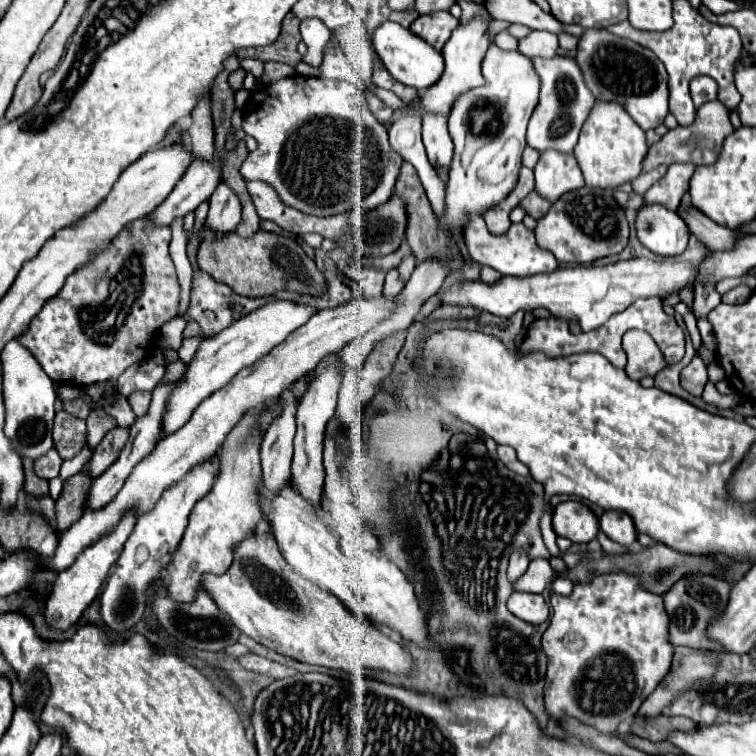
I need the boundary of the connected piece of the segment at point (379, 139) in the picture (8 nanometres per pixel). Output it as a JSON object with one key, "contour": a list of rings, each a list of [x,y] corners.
{"contour":[[[292,76],[276,84],[262,86],[244,106],[244,132],[254,136],[258,148],[248,154],[240,172],[244,180],[264,180],[280,196],[280,200],[304,214],[336,216],[354,208],[374,210],[388,202],[400,174],[402,158],[388,142],[388,130],[374,118],[362,96],[344,80]]]}

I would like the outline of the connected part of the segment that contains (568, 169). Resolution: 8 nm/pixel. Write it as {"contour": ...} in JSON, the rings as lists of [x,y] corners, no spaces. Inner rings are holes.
{"contour":[[[556,150],[542,152],[534,174],[536,192],[548,202],[556,202],[562,194],[584,186],[584,178],[574,154],[558,154]]]}

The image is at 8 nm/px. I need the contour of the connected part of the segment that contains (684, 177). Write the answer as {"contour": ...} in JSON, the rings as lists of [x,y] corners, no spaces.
{"contour":[[[690,162],[672,164],[668,168],[666,176],[660,178],[660,182],[656,182],[644,194],[644,200],[646,202],[658,202],[658,204],[666,206],[668,210],[676,210],[682,196],[688,192],[688,184],[690,184],[692,174],[694,174],[694,164],[690,164]]]}

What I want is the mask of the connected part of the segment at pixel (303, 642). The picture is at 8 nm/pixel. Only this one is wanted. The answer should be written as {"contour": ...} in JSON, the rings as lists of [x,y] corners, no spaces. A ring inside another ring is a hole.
{"contour":[[[254,530],[246,534],[242,542],[234,546],[234,562],[224,574],[204,574],[204,592],[216,602],[240,632],[248,634],[256,642],[290,656],[294,660],[352,672],[351,679],[360,678],[358,686],[352,686],[352,706],[348,710],[348,734],[352,708],[364,708],[364,678],[362,670],[378,668],[392,674],[412,672],[412,658],[406,648],[400,646],[376,624],[358,618],[352,610],[340,604],[328,590],[318,588],[314,582],[296,574],[284,556],[280,554],[274,536]]]}

